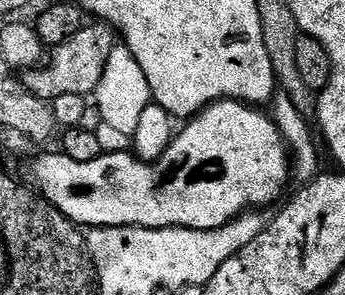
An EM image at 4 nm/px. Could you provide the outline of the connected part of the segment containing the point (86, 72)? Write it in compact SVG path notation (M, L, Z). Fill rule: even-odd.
M96 22L93 25L93 28L91 25L78 30L74 38L66 38L66 42L51 49L50 59L47 62L23 73L22 83L26 86L26 90L30 90L30 94L34 94L39 100L50 102L62 94L78 94L88 98L95 93L104 63L108 61L108 55L118 46L118 36L111 24Z

